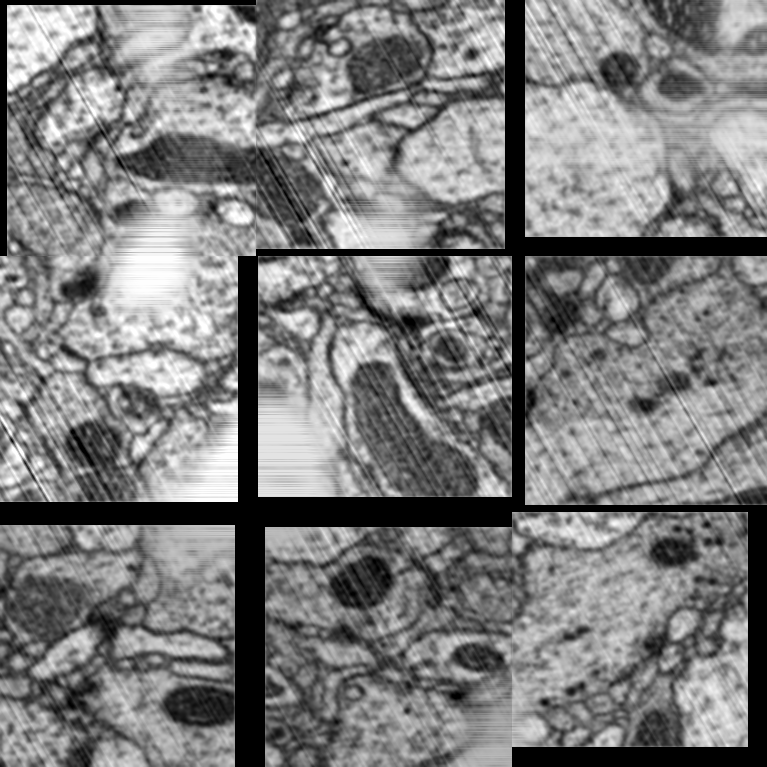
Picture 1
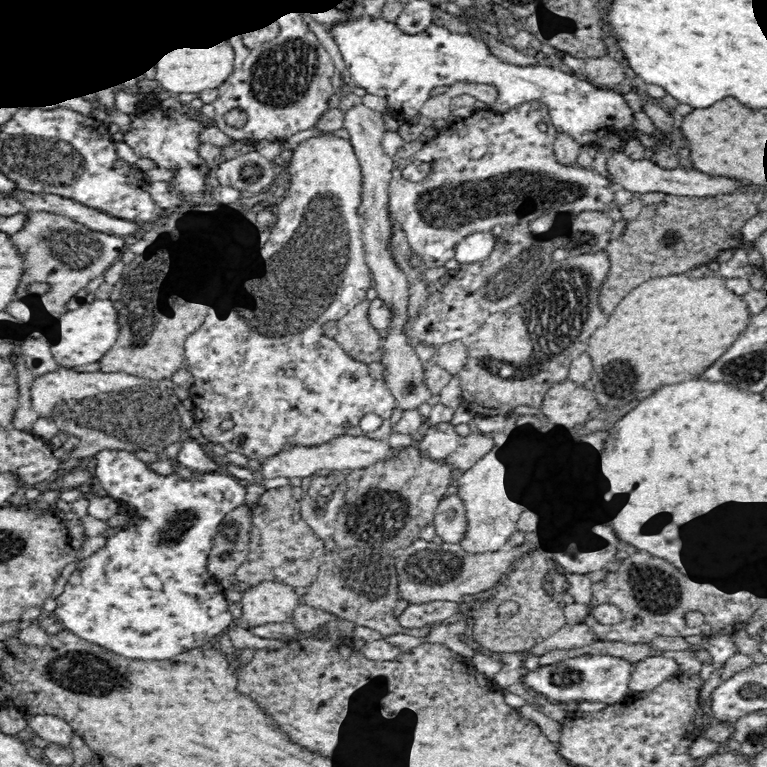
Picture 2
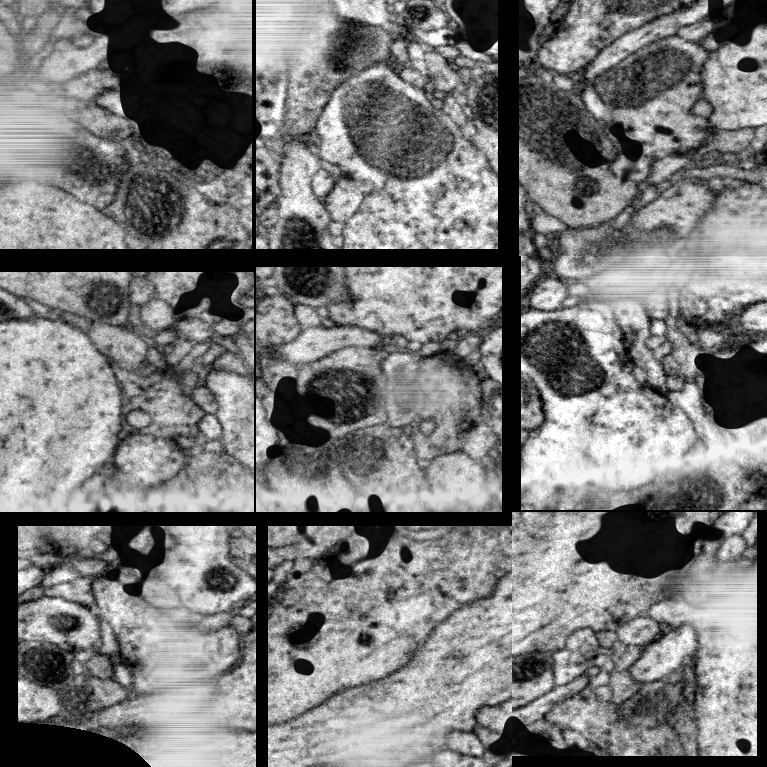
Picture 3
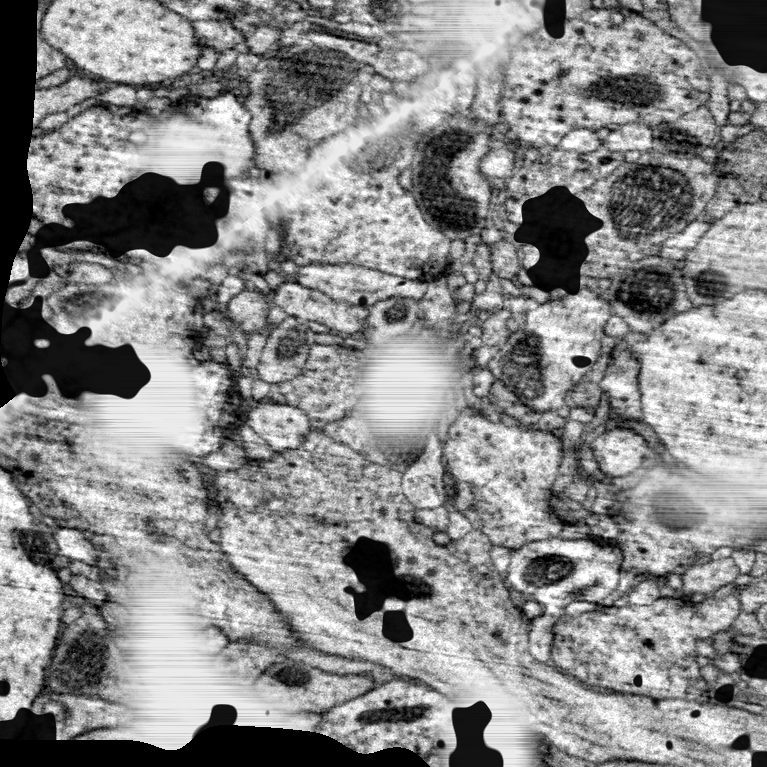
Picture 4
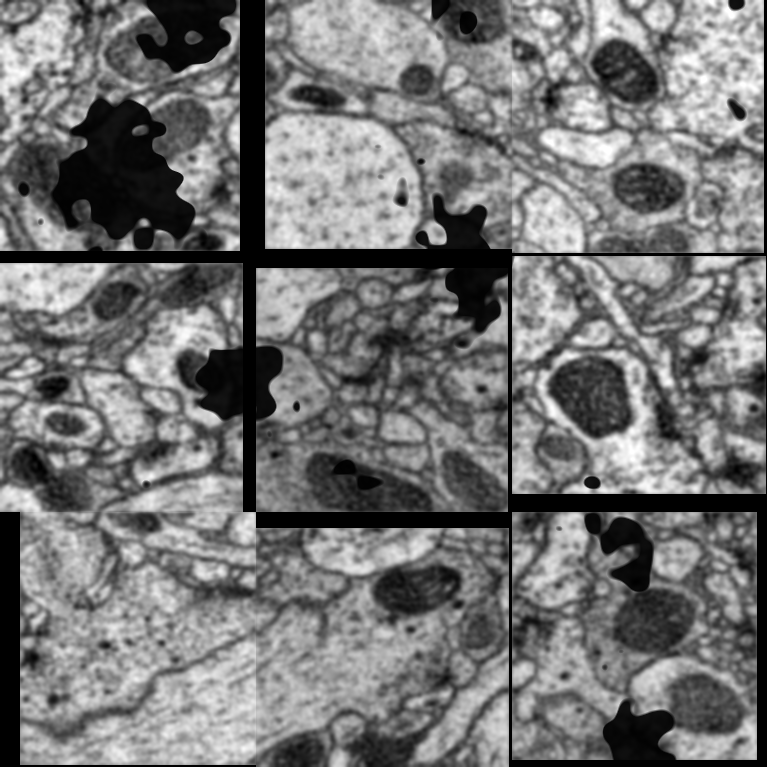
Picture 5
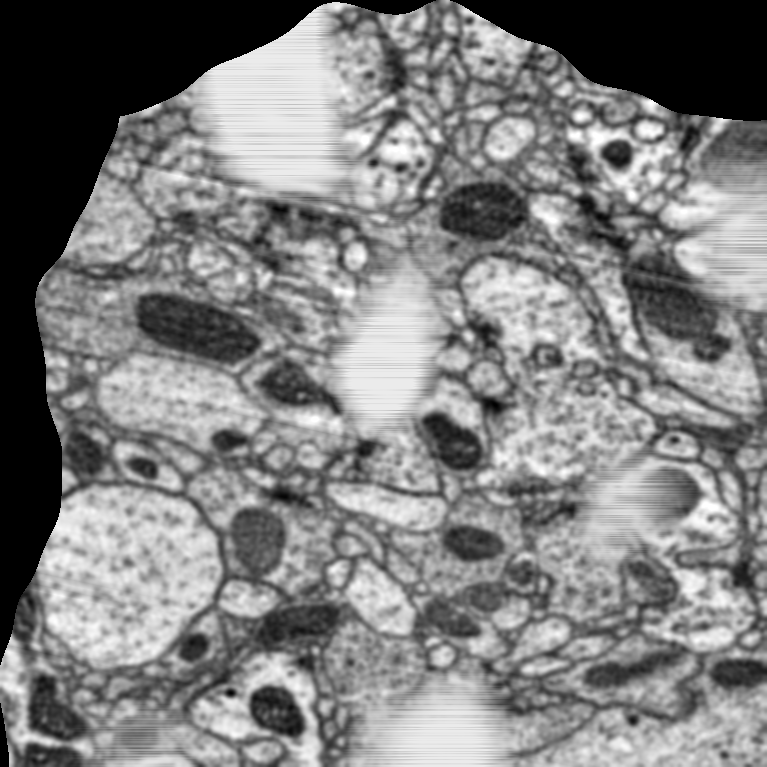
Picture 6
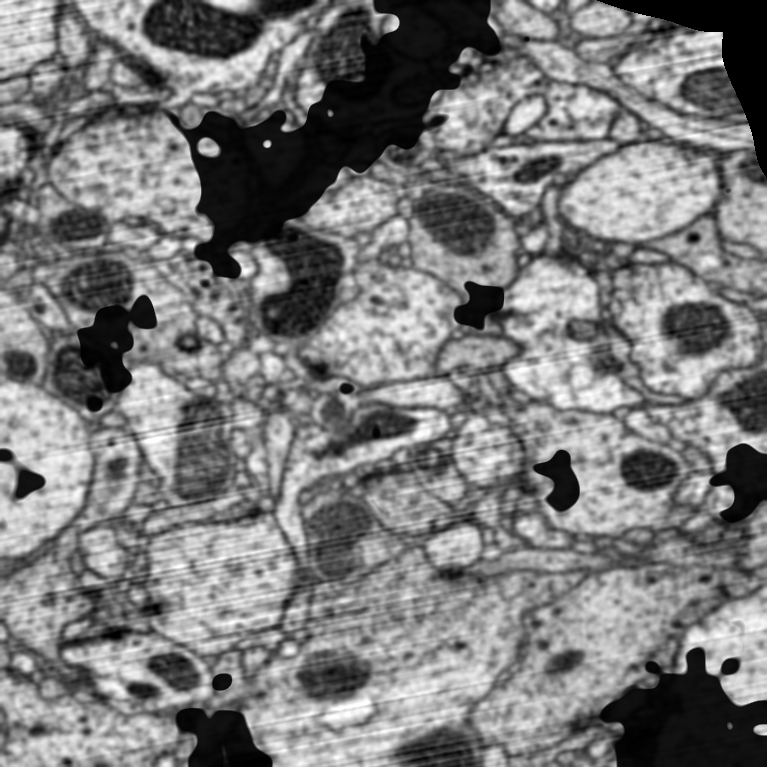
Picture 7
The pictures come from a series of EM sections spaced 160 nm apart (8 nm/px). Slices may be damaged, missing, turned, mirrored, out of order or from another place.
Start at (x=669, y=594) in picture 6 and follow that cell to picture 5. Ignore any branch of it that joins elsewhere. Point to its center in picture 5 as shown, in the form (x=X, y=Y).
(x=561, y=450)

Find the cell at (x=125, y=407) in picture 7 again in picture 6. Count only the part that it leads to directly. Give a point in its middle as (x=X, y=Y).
(x=378, y=600)

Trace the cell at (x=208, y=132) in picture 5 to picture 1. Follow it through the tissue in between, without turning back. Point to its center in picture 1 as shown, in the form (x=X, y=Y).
(x=368, y=151)

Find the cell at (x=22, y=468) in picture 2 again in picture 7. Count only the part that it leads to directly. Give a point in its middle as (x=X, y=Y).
(x=684, y=335)

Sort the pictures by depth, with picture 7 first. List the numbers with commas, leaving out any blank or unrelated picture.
7, 4, 1, 2, 3, 5, 6

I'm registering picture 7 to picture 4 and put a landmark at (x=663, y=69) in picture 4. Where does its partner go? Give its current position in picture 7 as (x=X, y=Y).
(x=99, y=161)

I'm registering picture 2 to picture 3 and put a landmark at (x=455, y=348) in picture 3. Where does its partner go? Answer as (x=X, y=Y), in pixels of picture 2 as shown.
(x=259, y=483)

